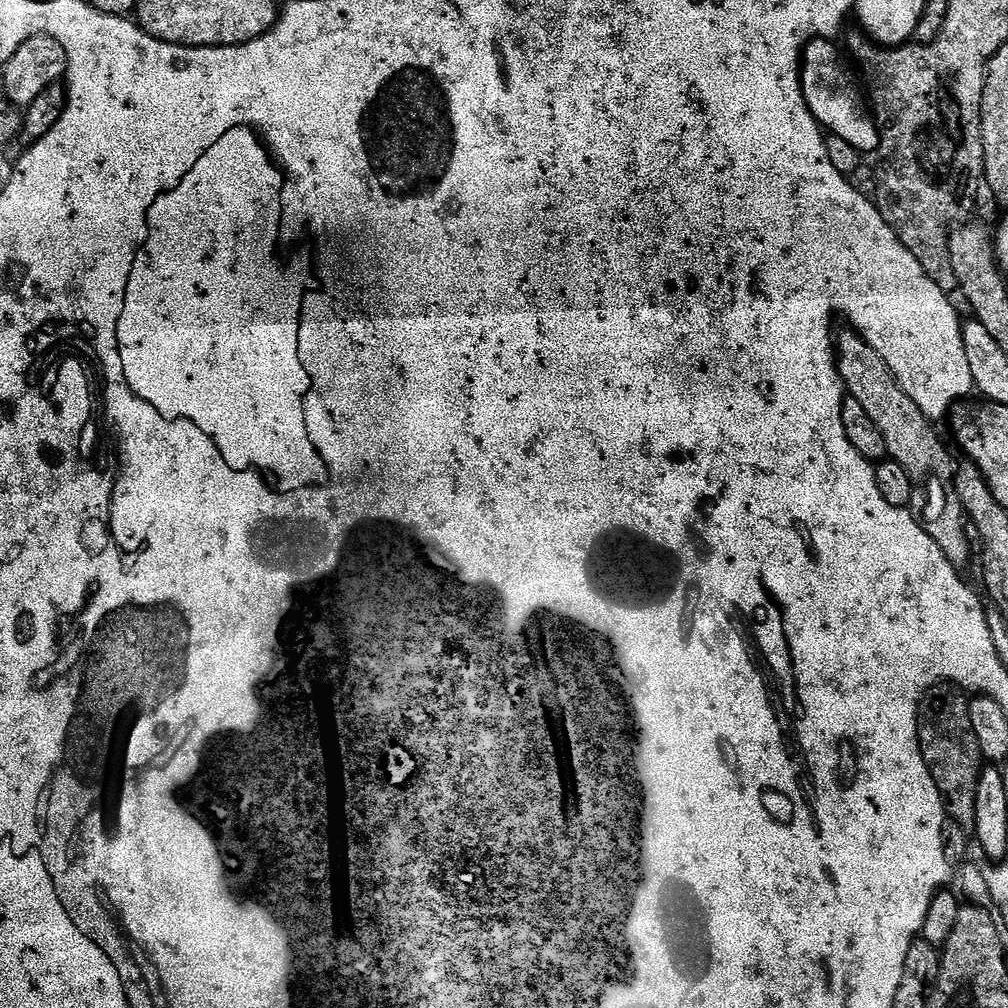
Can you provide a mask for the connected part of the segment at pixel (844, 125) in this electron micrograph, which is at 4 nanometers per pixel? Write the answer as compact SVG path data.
M811 40L802 49L800 81L804 97L825 133L850 142L850 146L854 146L854 150L861 154L875 153L880 146L880 132L865 101L864 104L860 101L860 92L834 45L832 40Z

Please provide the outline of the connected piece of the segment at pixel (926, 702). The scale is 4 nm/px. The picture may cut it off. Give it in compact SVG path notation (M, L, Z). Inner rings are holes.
M941 682L930 688L920 705L918 734L924 761L944 799L947 819L962 829L975 829L978 784L986 761L978 746L978 734L974 734L969 697L951 682Z

